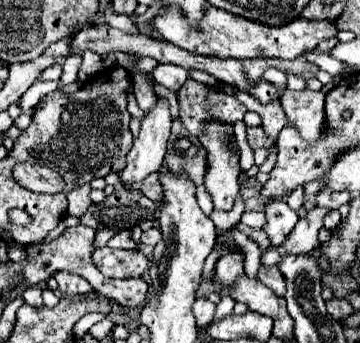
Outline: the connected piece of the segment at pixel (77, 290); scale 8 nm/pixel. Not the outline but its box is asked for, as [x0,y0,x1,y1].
[55,270,93,298]

